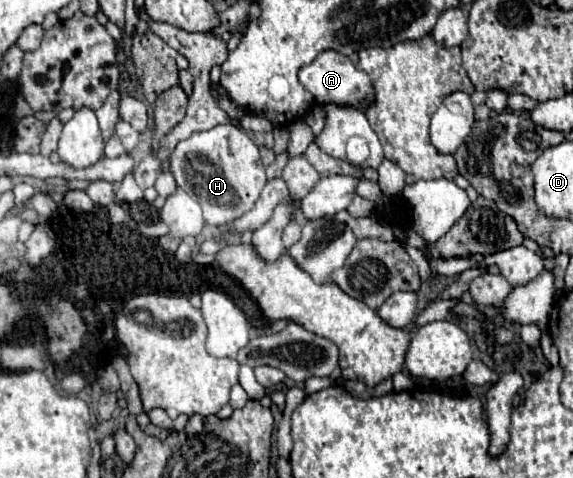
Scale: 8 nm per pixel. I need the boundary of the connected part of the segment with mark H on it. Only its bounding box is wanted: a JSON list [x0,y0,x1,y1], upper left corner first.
[170,123,266,227]

